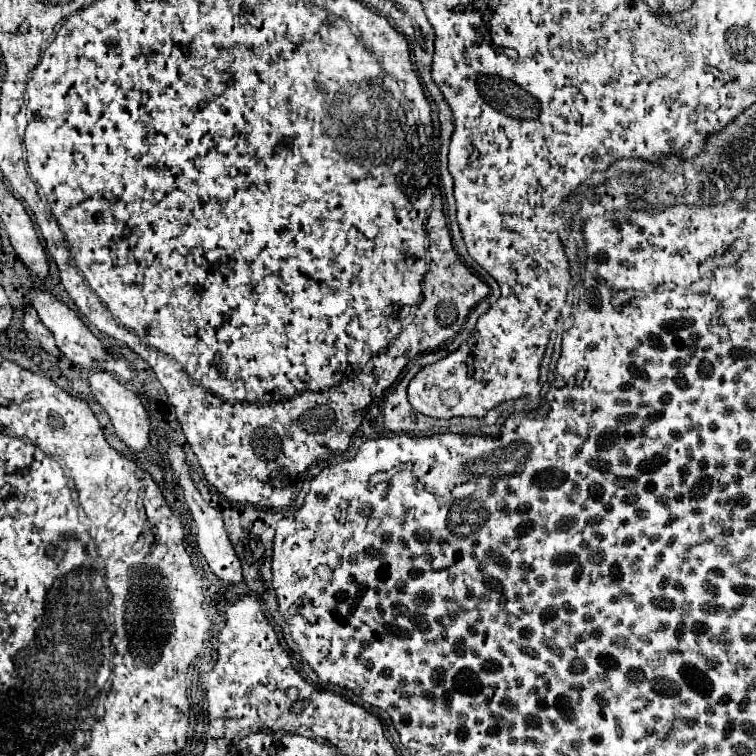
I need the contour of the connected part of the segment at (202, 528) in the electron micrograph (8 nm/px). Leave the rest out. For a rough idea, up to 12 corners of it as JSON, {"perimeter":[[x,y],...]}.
{"perimeter":[[181,446],[169,462],[197,524],[199,550],[221,580],[243,582],[221,512],[195,488]]}

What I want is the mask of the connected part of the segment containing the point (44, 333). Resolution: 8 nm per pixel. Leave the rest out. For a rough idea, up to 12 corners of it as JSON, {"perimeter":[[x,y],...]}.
{"perimeter":[[31,306],[25,310],[27,336],[51,356],[61,356],[51,330],[39,322]]}

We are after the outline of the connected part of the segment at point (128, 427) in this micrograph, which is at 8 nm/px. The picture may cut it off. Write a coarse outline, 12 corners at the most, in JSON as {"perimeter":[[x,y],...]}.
{"perimeter":[[107,372],[89,384],[117,436],[147,450],[151,420],[137,394]]}

